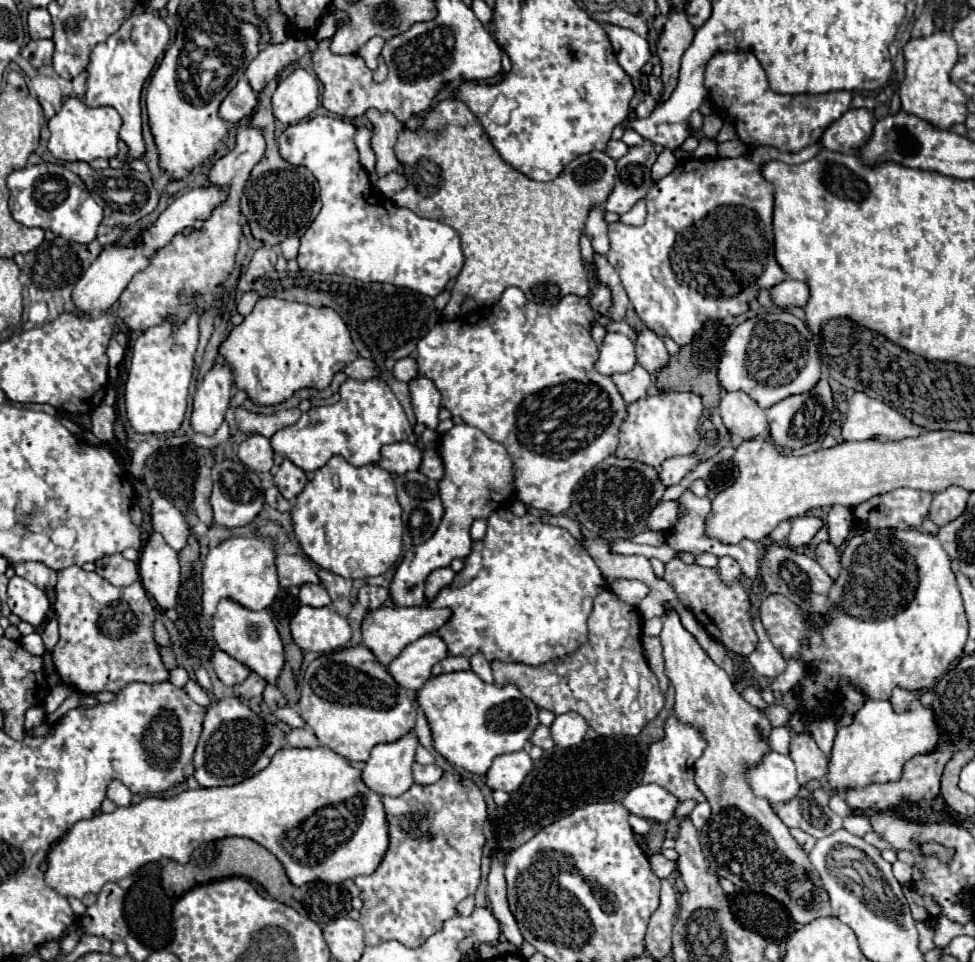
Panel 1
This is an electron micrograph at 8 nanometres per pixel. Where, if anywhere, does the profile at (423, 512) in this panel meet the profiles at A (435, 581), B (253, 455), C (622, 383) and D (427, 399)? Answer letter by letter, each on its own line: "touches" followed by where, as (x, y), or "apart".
A: apart
B: apart
C: apart
D: apart

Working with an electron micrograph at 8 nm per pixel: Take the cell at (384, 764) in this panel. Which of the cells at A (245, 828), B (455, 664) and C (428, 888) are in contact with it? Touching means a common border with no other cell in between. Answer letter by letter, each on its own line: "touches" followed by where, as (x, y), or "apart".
A: touches (369, 786)
B: apart
C: touches (399, 794)

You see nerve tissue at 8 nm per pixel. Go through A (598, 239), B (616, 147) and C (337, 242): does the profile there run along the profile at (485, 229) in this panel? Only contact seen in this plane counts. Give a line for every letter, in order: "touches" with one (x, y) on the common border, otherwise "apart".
A: touches (588, 215)
B: touches (609, 156)
C: touches (440, 222)

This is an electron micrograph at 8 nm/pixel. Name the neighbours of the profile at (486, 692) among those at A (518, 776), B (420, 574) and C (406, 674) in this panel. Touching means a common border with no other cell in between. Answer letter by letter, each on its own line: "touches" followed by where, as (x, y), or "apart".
A: touches (502, 754)
B: apart
C: touches (422, 685)

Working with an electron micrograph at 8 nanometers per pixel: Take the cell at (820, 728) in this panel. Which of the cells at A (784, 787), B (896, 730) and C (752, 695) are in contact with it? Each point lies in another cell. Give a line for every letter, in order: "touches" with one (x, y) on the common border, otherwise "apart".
A: apart
B: touches (833, 742)
C: apart

